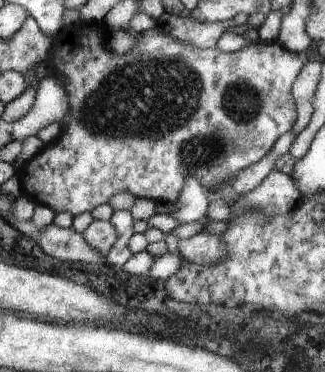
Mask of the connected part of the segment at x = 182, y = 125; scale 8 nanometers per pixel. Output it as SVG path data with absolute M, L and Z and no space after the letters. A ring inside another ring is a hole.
M79 20L74 24L63 27L52 38L51 48L45 64L45 72L52 73L63 82L63 90L65 90L68 98L70 116L69 122L61 127L59 136L53 142L44 144L35 156L32 156L19 168L22 195L37 205L45 205L54 213L65 211L75 216L83 211L90 212L100 204L107 204L109 198L115 192L121 190L127 190L135 198L151 198L156 203L165 204L165 202L176 200L179 192L181 192L183 180L187 176L193 176L208 194L209 190L229 182L239 170L251 165L255 158L267 154L275 140L284 133L287 127L295 122L297 113L295 112L295 102L291 96L291 84L293 84L293 80L295 80L301 66L305 62L309 62L308 50L293 52L277 40L269 42L258 40L229 53L221 52L215 47L199 50L191 44L177 42L169 34L161 32L161 28L156 22L147 32L139 32L137 36L134 36L135 42L125 54L115 54L107 44L108 36L113 32L106 28L102 21L86 22Z

